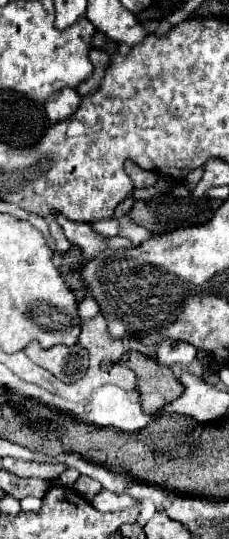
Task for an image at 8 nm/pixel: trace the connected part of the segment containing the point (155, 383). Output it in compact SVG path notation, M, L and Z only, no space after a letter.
M128 352L122 364L130 368L138 378L140 404L146 414L156 414L164 404L182 394L182 384L174 376L172 368L162 368L158 362L140 352Z

